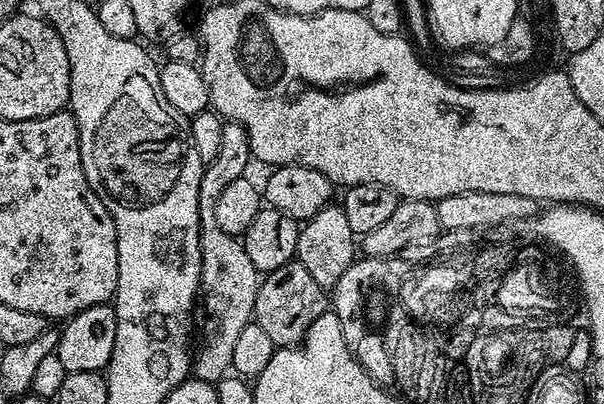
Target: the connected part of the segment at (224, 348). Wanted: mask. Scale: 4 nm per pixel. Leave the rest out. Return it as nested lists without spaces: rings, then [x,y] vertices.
[[[223,122],[220,133],[220,145],[216,157],[211,163],[205,164],[202,168],[202,180],[200,181],[200,193],[198,194],[198,212],[202,218],[202,286],[200,288],[200,307],[206,310],[206,320],[202,323],[202,344],[198,351],[192,355],[192,371],[197,378],[203,379],[206,383],[217,384],[219,379],[226,378],[232,368],[232,352],[236,350],[236,341],[240,337],[244,325],[248,325],[254,317],[254,306],[256,305],[256,293],[260,282],[260,273],[256,265],[252,265],[252,260],[248,258],[248,253],[244,249],[241,238],[224,233],[216,225],[216,213],[214,206],[220,198],[220,193],[224,193],[227,185],[232,185],[232,181],[243,178],[247,174],[246,166],[252,163],[250,153],[250,138],[244,128],[239,123]]]

